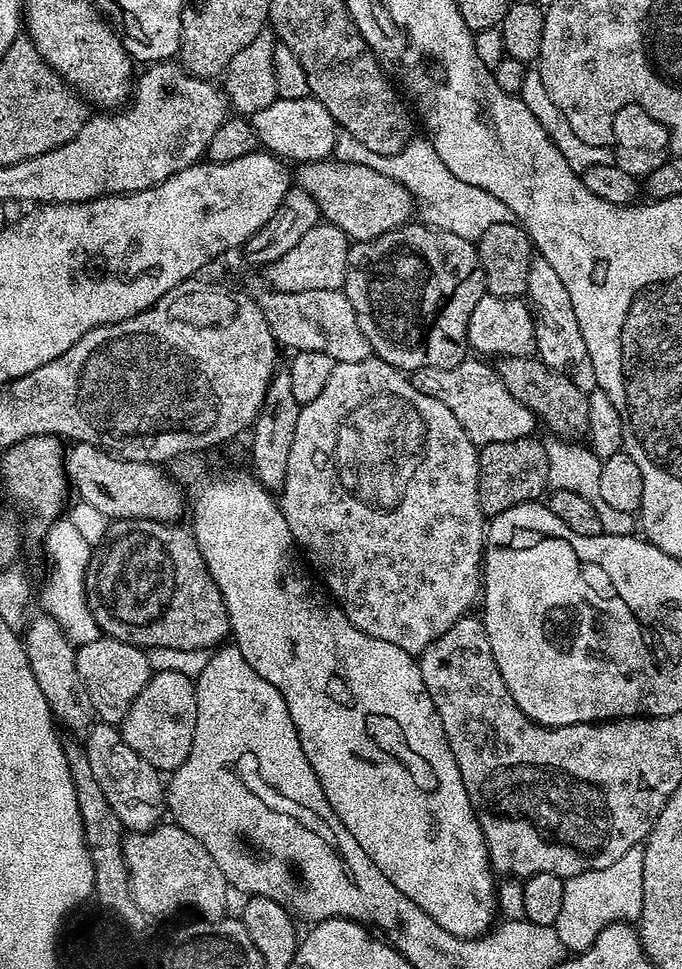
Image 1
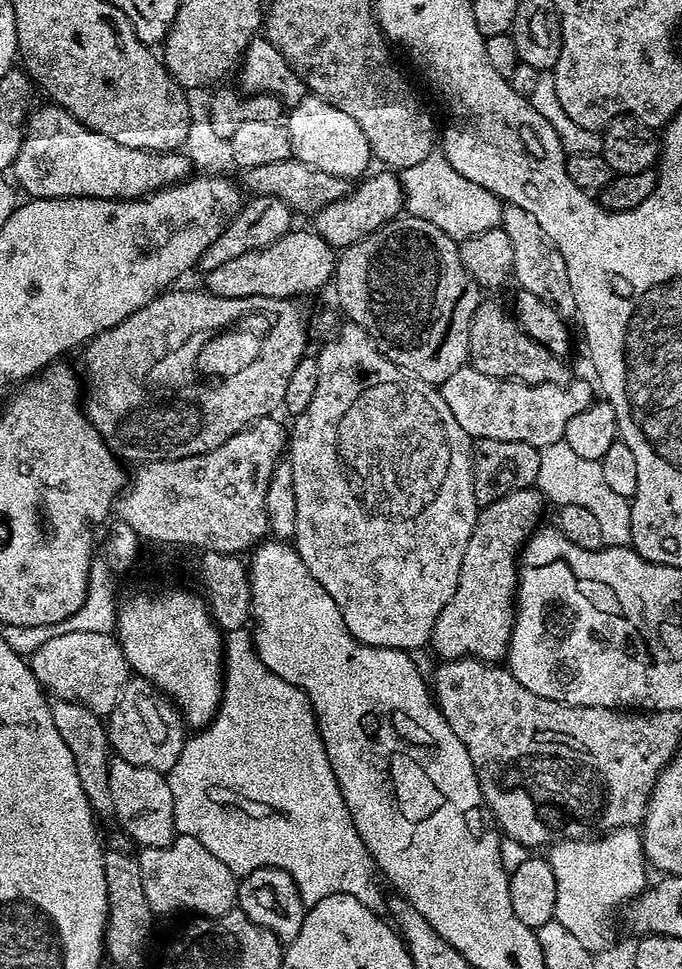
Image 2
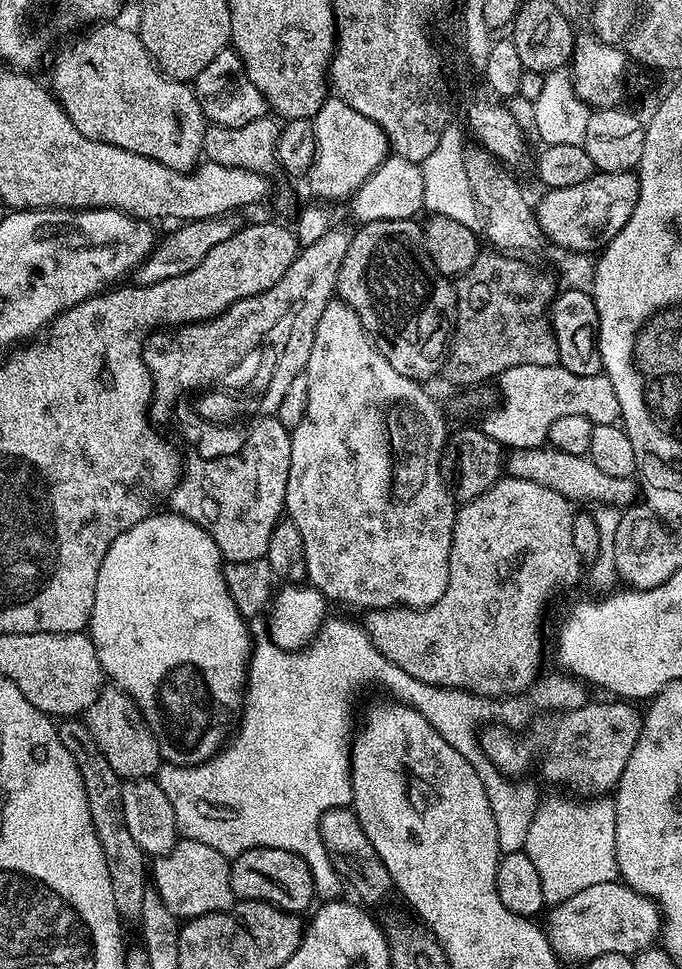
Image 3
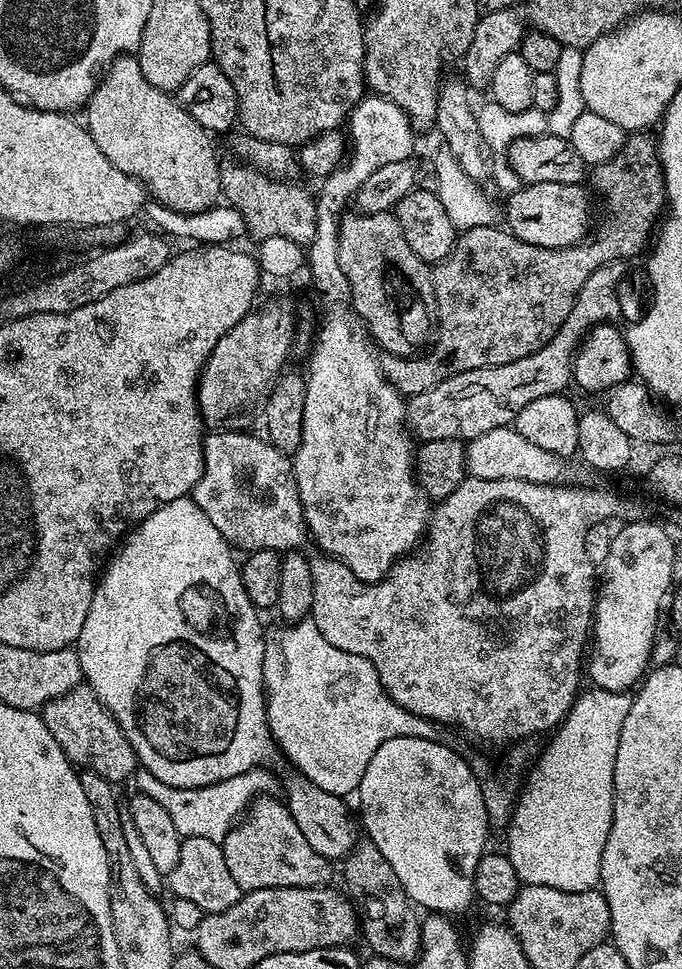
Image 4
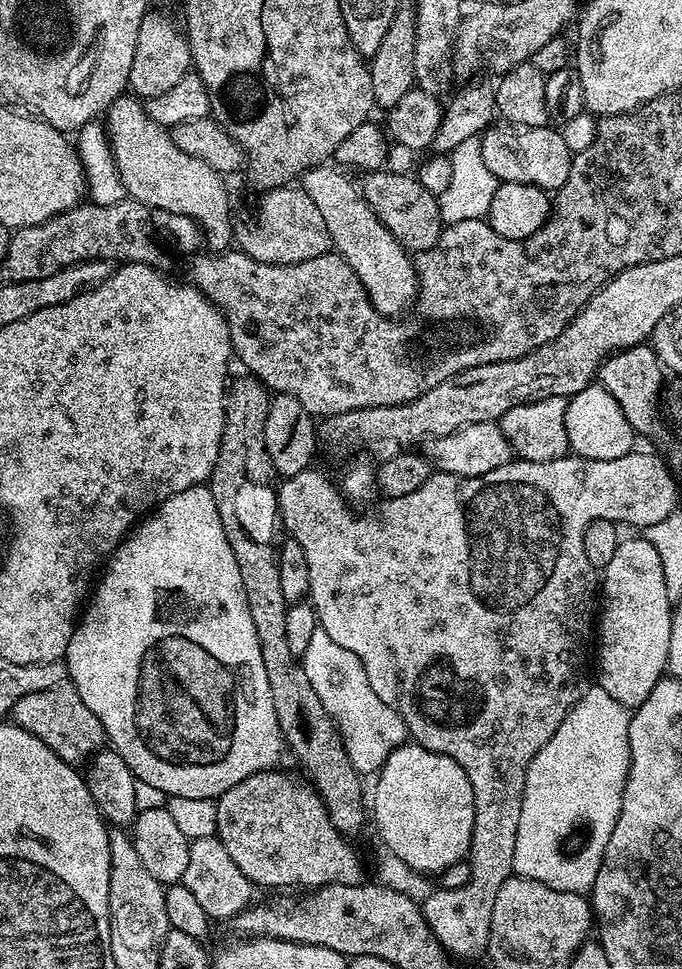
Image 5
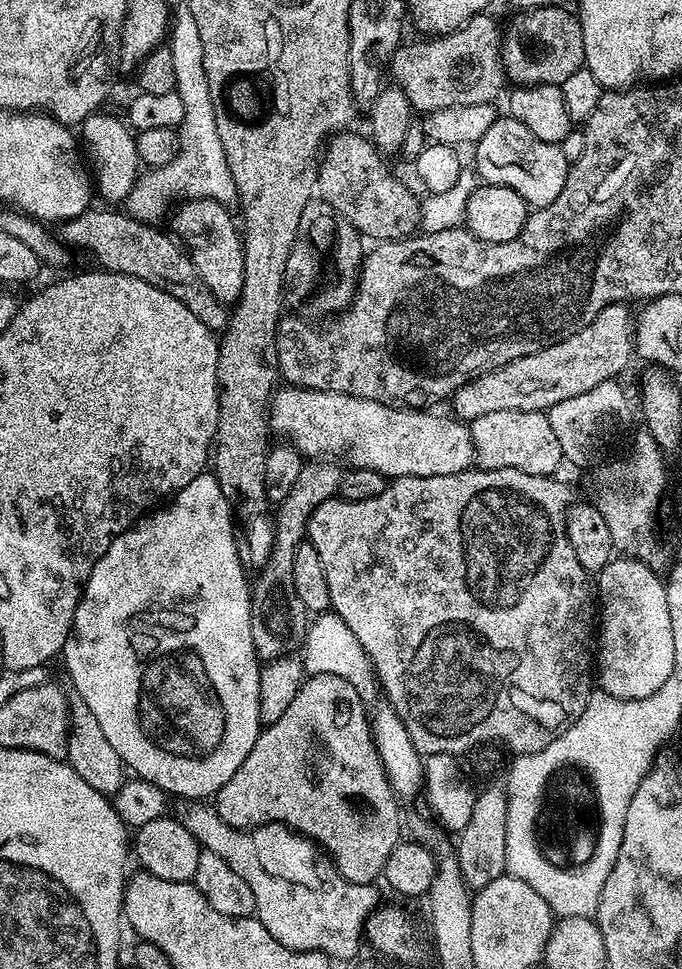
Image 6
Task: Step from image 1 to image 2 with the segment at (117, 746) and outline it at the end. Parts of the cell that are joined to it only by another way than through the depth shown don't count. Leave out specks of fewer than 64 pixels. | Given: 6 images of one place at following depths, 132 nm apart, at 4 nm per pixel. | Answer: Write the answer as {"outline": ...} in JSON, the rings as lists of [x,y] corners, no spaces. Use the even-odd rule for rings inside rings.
{"outline":[[[119,758],[109,759],[110,798],[114,798],[114,820],[124,827],[124,832],[140,848],[165,848],[176,839],[174,798],[170,794],[168,777],[146,766],[134,766]]]}

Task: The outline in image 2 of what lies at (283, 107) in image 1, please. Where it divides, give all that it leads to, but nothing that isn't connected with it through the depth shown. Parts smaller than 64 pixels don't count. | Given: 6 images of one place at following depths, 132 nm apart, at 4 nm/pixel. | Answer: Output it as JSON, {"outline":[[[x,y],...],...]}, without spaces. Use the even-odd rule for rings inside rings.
{"outline":[[[306,94],[302,102],[291,105],[288,118],[286,116],[286,125],[289,132],[290,146],[292,147],[291,155],[297,160],[306,162],[318,170],[324,170],[326,174],[334,174],[345,178],[363,177],[369,171],[368,163],[373,163],[374,157],[370,150],[370,142],[366,142],[366,134],[362,134],[362,129],[358,127],[358,122],[350,118],[347,114],[342,114],[338,106],[330,106],[321,96]]]}

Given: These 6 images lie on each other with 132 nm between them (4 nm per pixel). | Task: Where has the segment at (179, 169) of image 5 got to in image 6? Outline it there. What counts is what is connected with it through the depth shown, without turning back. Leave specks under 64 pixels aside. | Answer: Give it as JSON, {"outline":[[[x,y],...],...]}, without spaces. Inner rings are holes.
{"outline":[[[194,199],[183,201],[174,211],[172,226],[177,236],[198,236],[206,232],[206,242],[192,252],[192,264],[198,270],[199,277],[212,294],[223,304],[239,301],[244,281],[244,248],[239,232],[232,222],[231,212],[225,205],[212,199]]]}

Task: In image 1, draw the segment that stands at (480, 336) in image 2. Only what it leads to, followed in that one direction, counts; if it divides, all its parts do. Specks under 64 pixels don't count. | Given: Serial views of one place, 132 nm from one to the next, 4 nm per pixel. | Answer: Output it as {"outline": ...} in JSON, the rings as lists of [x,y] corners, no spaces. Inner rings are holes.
{"outline":[[[506,356],[495,361],[496,373],[502,378],[506,390],[536,413],[539,423],[549,428],[551,435],[566,441],[579,441],[588,435],[590,406],[588,393],[583,392],[570,378],[546,366],[539,358]]]}

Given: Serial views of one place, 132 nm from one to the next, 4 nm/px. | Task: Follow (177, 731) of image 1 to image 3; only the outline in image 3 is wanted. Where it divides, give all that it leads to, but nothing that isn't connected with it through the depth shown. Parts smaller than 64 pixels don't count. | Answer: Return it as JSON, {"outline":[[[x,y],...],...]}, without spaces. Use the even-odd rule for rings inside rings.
{"outline":[[[106,686],[94,698],[94,706],[90,706],[82,713],[85,726],[94,736],[94,742],[98,742],[98,751],[101,752],[114,766],[114,770],[120,775],[121,781],[147,780],[155,777],[156,771],[162,763],[160,747],[145,722],[140,707],[120,688]]]}

